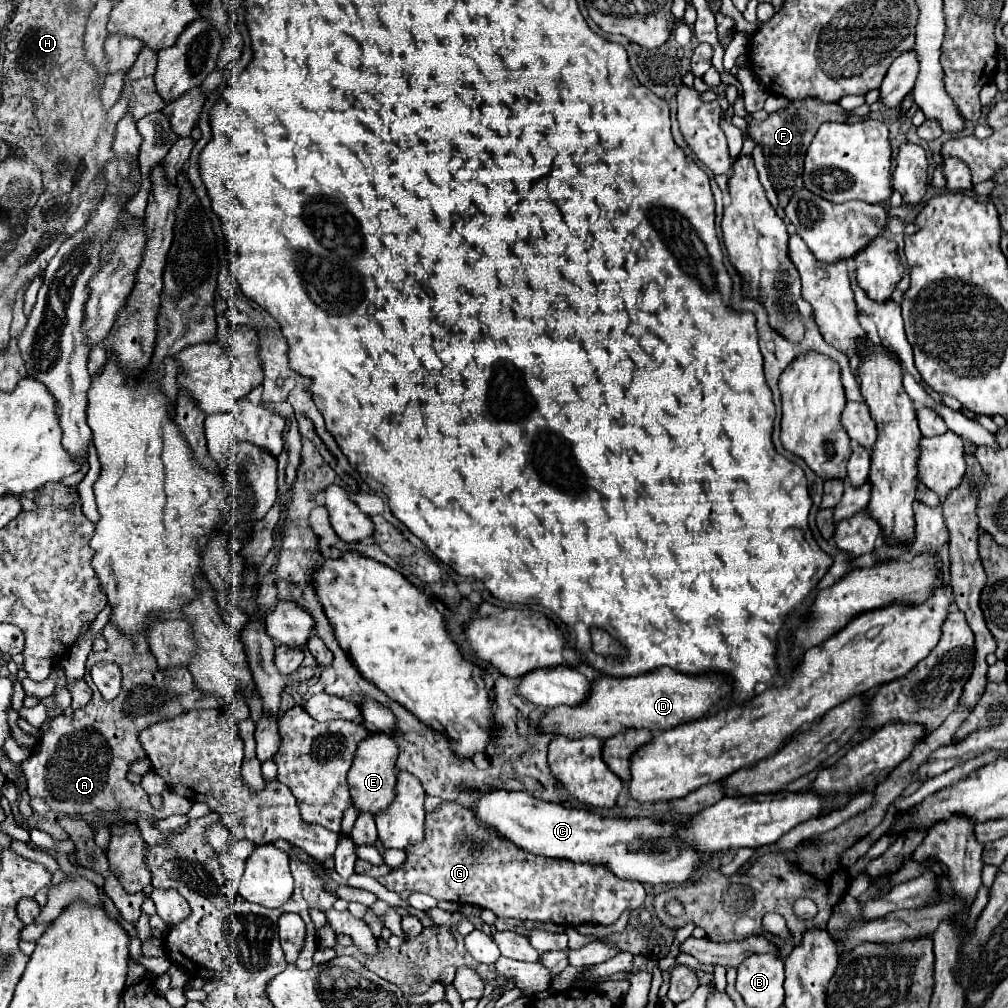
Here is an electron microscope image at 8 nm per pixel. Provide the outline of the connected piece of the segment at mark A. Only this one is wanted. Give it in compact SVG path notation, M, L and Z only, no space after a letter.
M107 622L101 636L109 642L109 650L107 652L91 652L87 658L87 668L85 668L85 682L93 688L93 680L89 676L89 670L95 662L99 660L109 660L109 662L117 662L121 666L123 672L123 690L121 694L113 700L113 702L105 702L101 698L101 694L97 694L97 688L93 688L93 698L87 706L75 710L71 716L57 716L55 720L51 720L49 730L37 740L37 744L33 746L33 754L27 762L23 762L23 772L27 776L27 790L33 798L45 798L47 804L51 806L51 810L55 810L57 814L67 814L67 816L83 816L89 812L123 812L123 810L135 810L135 812L145 812L149 816L153 816L155 820L163 820L169 818L173 814L187 814L191 810L191 802L187 798L181 798L177 794L173 794L171 790L165 790L163 796L163 804L161 808L153 808L149 802L147 792L137 786L131 784L127 780L127 772L131 768L131 764L135 764L137 760L145 758L145 750L139 744L139 732L143 728L149 728L161 720L169 720L175 718L183 712L189 710L203 710L203 708L223 708L223 702L219 696L207 694L203 690L199 690L193 682L191 672L185 666L177 666L177 668L165 668L161 670L157 666L157 660L153 658L145 634L123 634L117 626L113 626L113 622Z

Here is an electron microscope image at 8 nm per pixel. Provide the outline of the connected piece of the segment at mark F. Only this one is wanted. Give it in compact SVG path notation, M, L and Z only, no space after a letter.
M805 98L791 102L791 106L783 112L773 112L769 114L767 120L763 122L749 122L747 130L753 142L757 142L763 148L763 154L767 158L767 170L769 170L769 180L775 188L777 194L785 192L793 194L803 188L803 160L807 154L807 148L817 134L819 126L823 122L845 122L847 114L839 104L827 104L827 102L817 102L815 98Z

